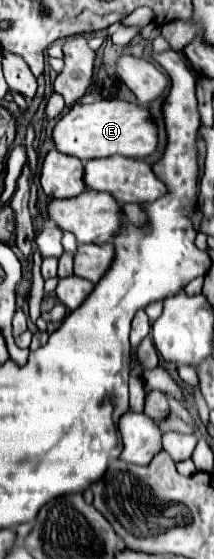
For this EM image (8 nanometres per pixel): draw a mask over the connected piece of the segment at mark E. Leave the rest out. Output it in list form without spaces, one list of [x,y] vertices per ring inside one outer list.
[[[106,99],[90,105],[76,103],[70,111],[66,111],[54,127],[54,143],[66,155],[76,155],[80,161],[100,159],[100,157],[132,157],[146,159],[158,149],[158,127],[146,107],[140,107],[130,101]]]

